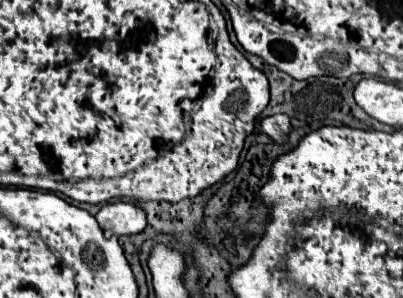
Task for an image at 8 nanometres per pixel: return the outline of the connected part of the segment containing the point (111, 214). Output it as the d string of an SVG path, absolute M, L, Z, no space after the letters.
M114 202L96 214L96 222L104 236L134 236L144 230L146 214L130 202Z

